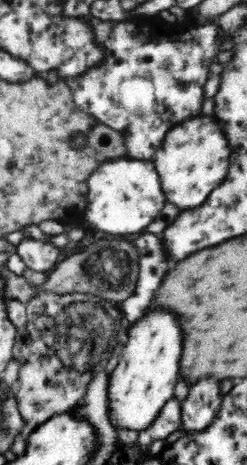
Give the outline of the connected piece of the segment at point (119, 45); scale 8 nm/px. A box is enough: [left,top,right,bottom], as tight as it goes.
[64,16,226,160]

